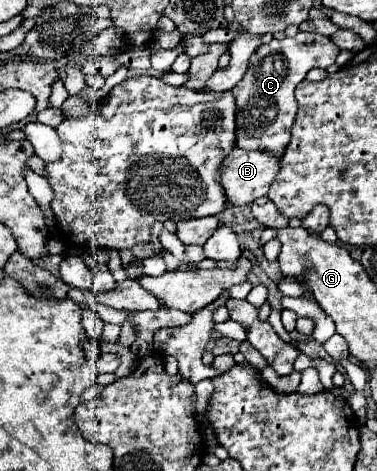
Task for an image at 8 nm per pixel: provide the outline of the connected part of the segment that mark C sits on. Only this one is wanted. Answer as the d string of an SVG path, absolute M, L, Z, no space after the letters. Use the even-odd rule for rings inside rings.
M299 31L293 39L273 39L269 45L259 47L249 59L245 77L231 91L237 99L237 147L283 155L297 113L297 101L293 97L297 83L303 81L309 69L327 69L333 65L337 53L339 47L331 41L331 37L303 31Z

